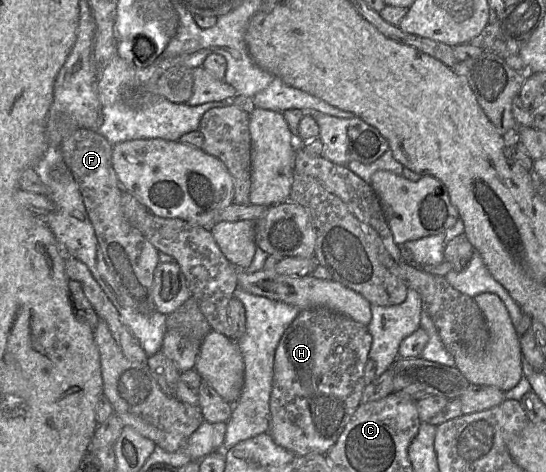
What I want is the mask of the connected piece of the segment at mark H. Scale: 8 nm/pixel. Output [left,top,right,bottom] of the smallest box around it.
[268,308,371,456]

